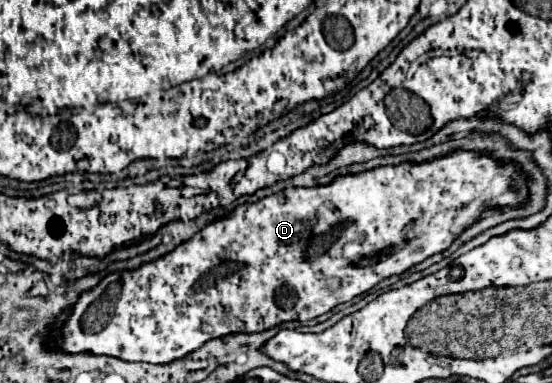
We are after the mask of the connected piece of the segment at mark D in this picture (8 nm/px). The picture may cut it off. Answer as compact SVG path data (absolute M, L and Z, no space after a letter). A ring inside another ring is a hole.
M456 149L454 153L448 153L444 157L430 159L430 161L424 161L424 163L406 161L406 163L400 163L400 165L380 165L380 167L374 167L374 169L364 171L364 173L338 175L328 185L290 187L290 189L282 191L284 203L280 201L280 193L268 195L268 197L264 197L264 199L260 199L256 203L242 203L236 209L232 209L226 217L208 223L202 231L198 231L192 239L180 243L174 251L170 251L170 253L166 253L166 255L162 255L162 257L158 257L154 261L142 263L134 271L110 273L94 289L82 291L78 301L74 303L68 319L62 325L52 323L48 327L48 337L44 339L44 347L50 349L50 351L58 349L58 351L64 351L64 353L70 353L70 355L92 353L92 355L116 357L116 359L122 359L122 361L146 361L146 363L154 363L154 365L166 365L166 363L182 359L188 353L200 349L210 339L218 339L218 337L232 335L232 333L260 333L260 331L268 331L268 329L272 329L272 327L276 327L280 323L286 323L286 321L310 321L310 319L314 319L314 317L318 317L322 313L328 313L338 303L348 303L354 297L366 293L368 289L378 285L382 279L386 279L390 275L400 275L400 273L408 271L410 267L422 263L430 255L444 253L464 229L472 227L480 219L482 211L486 211L486 209L510 209L510 207L516 209L520 205L526 205L528 199L530 199L528 181L530 181L530 175L528 175L528 171L524 171L524 167L518 161L502 163L500 159L494 159L492 155L488 155L488 151ZM350 243L354 243L356 249L346 249ZM390 247L394 247L394 251L390 255L380 257L380 261L376 265L372 265L372 267L354 267L352 265L362 257L370 257L370 255L380 253L380 251L390 249ZM332 279L338 281L336 289L330 287Z

